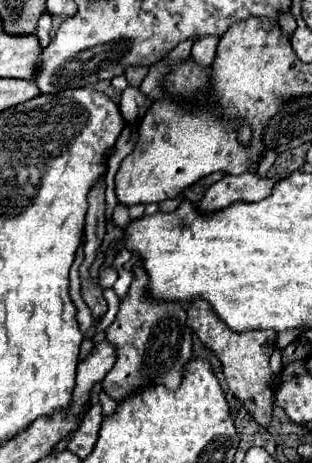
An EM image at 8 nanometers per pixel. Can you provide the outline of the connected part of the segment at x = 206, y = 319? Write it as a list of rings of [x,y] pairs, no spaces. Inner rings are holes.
[[[191,300],[187,310],[187,324],[197,332],[199,340],[209,346],[223,364],[223,372],[231,392],[245,404],[245,408],[253,414],[253,418],[261,426],[269,426],[271,408],[273,408],[273,392],[269,388],[271,378],[275,376],[269,368],[269,358],[275,350],[277,332],[257,330],[257,332],[233,332],[205,300]]]

